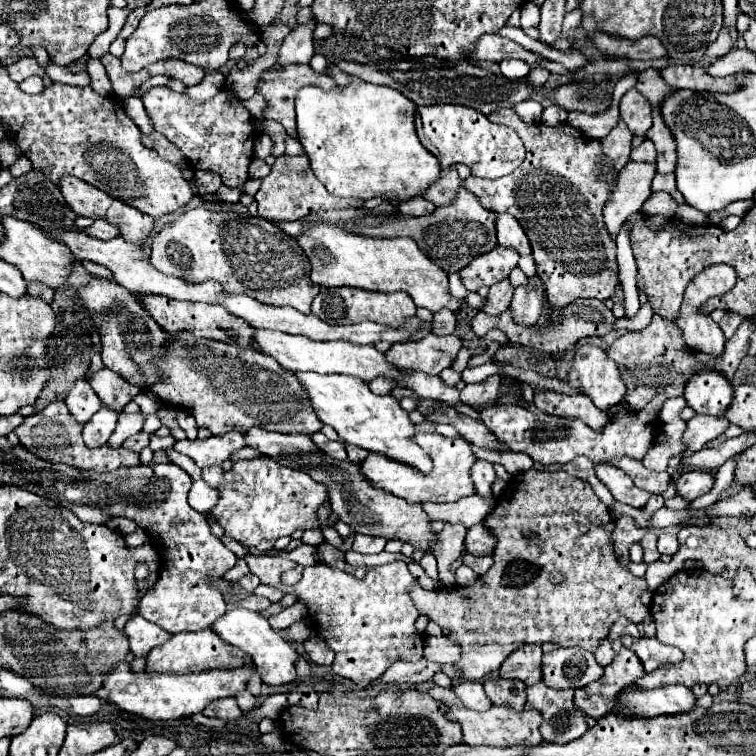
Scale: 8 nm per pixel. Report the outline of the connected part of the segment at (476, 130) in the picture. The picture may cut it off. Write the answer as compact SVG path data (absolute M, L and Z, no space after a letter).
M421 106L415 116L415 130L421 144L439 160L441 168L465 164L479 178L499 178L511 174L525 158L525 146L515 130L493 124L487 116L467 106Z

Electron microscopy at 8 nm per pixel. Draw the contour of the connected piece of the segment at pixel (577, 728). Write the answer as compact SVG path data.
M537 682L527 688L525 708L541 712L541 734L545 742L567 744L587 732L585 716L573 704L573 690L553 690Z

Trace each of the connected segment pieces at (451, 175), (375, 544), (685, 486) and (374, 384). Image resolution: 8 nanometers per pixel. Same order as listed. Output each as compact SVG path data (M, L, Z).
M445 170L441 178L423 194L423 198L435 202L435 206L449 206L451 202L455 202L459 186L463 186L459 174L455 170Z
M355 534L353 550L361 552L361 554L379 554L379 552L383 552L385 544L387 544L385 538L373 538L373 536L365 536L365 534Z
M685 472L677 478L677 496L691 502L703 494L707 494L713 488L713 476L707 472Z
M374 378L371 382L368 382L370 390L378 395L388 395L391 391L399 386L397 382L389 382L386 378Z

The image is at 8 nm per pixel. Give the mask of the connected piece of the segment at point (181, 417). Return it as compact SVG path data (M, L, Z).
M177 412L177 422L179 422L179 428L187 434L187 438L197 438L197 430L199 430L199 426L197 426L197 422L195 422L195 418L191 416L191 414L185 414L185 412Z

